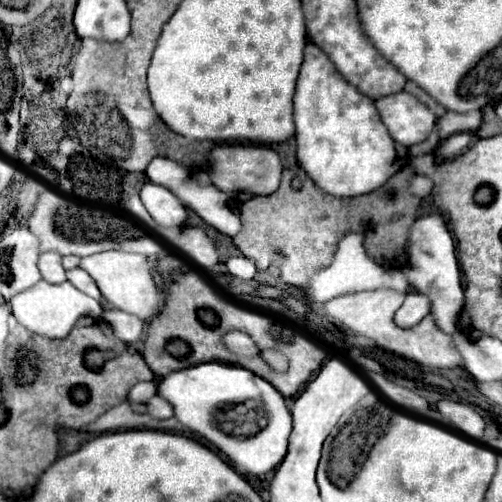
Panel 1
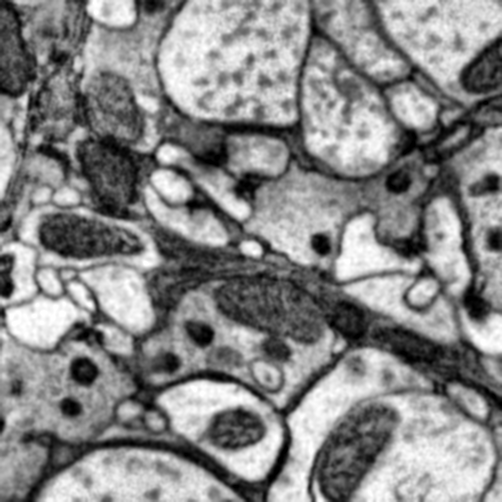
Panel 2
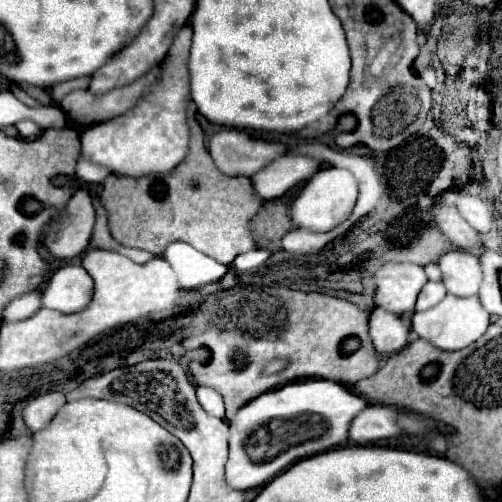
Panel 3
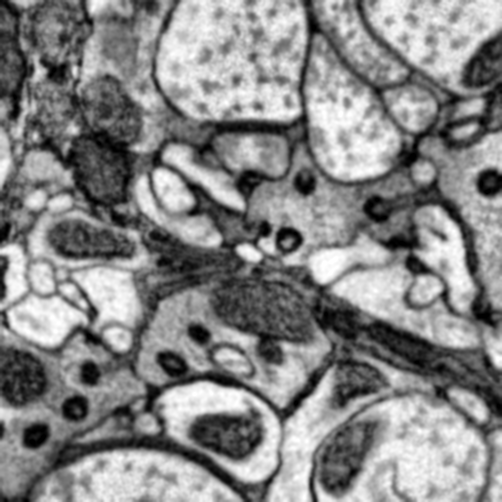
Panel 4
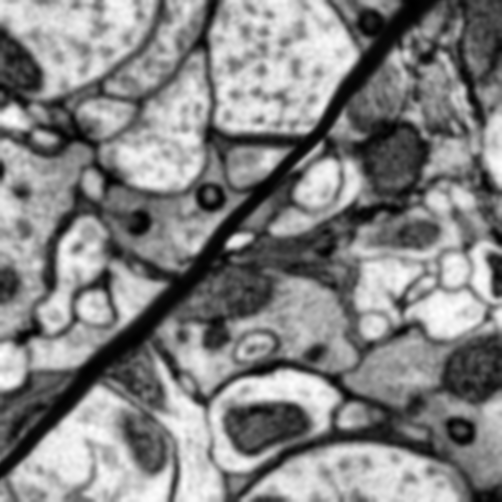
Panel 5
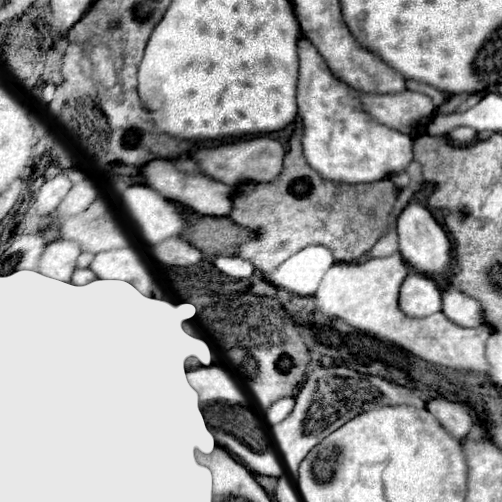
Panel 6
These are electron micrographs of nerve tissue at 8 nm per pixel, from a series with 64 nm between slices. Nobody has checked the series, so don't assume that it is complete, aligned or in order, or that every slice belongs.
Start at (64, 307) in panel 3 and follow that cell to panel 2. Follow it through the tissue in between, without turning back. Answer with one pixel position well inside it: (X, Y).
(427, 287)

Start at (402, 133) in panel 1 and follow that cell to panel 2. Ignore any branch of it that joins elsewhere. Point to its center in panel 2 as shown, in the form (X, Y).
(416, 112)

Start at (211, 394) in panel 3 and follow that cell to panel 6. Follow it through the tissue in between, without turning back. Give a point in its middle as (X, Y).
(280, 409)

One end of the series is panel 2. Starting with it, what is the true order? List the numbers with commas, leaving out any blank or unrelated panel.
2, 1, 4, 5, 6, 3

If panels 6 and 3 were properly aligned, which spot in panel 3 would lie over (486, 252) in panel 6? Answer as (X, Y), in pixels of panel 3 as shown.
(5, 245)

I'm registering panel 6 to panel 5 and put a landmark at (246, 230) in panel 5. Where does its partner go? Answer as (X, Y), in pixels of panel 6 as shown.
(225, 254)

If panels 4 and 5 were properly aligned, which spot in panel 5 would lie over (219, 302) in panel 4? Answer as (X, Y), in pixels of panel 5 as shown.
(265, 286)

